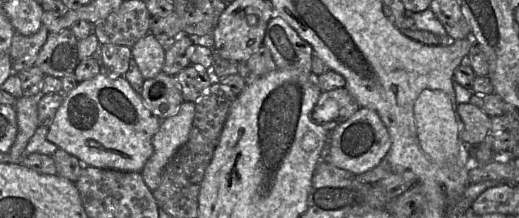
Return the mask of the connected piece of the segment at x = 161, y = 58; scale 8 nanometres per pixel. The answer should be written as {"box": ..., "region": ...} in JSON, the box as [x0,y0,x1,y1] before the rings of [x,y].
{"box":[132,33,165,79],"region":[[[148,33],[132,48],[132,58],[136,62],[144,79],[153,78],[162,69],[165,62],[165,50],[156,40],[154,34]]]}

